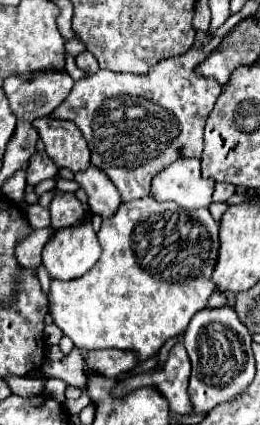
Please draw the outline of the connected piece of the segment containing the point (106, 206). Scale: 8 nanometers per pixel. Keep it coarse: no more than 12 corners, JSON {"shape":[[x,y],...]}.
{"shape":[[84,169],[74,181],[88,193],[92,213],[110,217],[120,193],[100,169]]}

